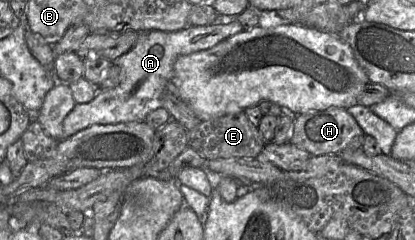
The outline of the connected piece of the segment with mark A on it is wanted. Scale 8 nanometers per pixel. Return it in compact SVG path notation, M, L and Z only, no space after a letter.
M229 21L205 26L188 25L175 32L141 32L135 45L112 61L121 70L119 85L112 89L99 90L88 103L76 103L63 120L63 138L95 124L144 121L151 111L162 107L164 92L171 91L173 67L179 56L209 49L242 31L244 29L238 21Z

